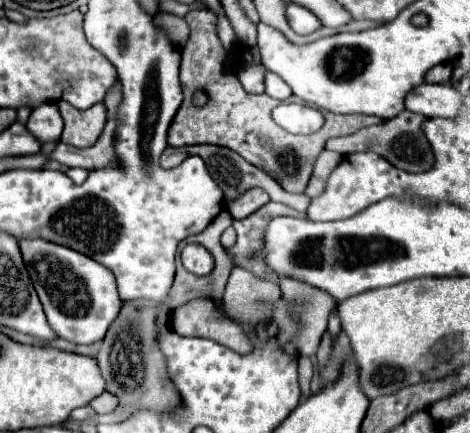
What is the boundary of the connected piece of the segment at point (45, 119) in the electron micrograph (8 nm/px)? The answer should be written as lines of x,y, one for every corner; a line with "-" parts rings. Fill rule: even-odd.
46,101
46,103
40,103
38,107
34,107
34,111
28,119
28,129
32,135
38,135
38,139
42,143
60,139
62,117
60,117
58,105
54,101

